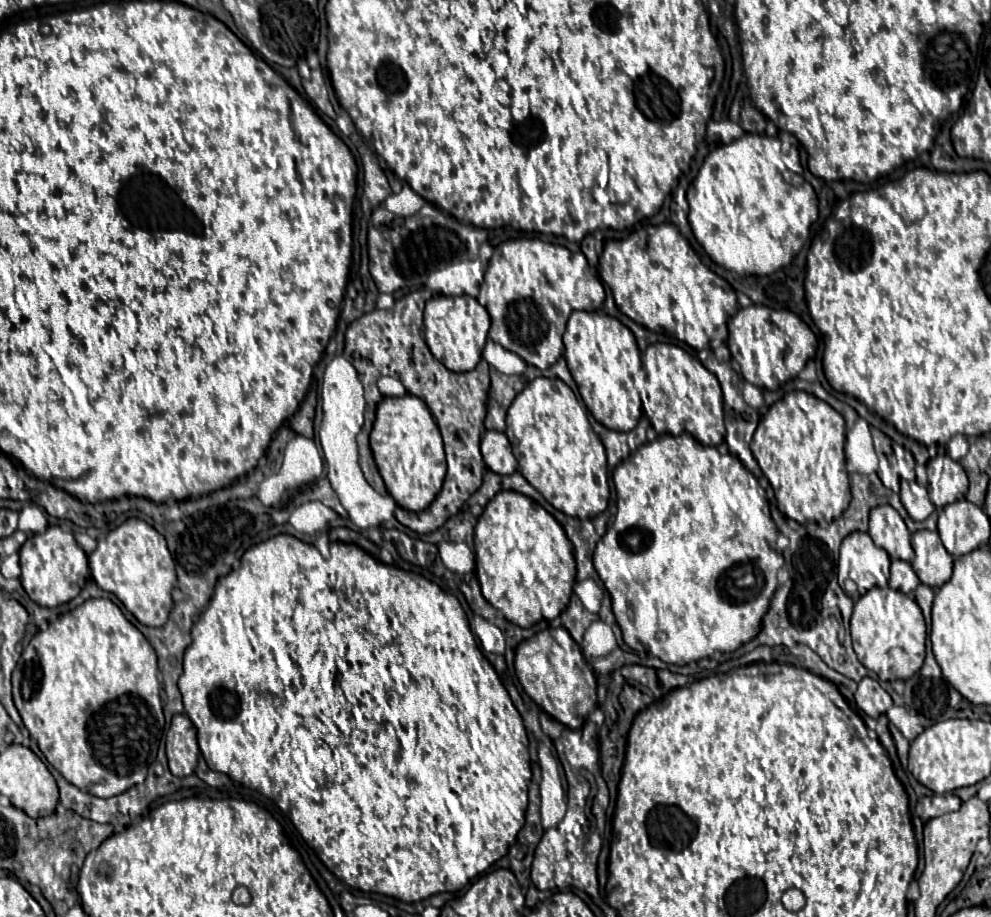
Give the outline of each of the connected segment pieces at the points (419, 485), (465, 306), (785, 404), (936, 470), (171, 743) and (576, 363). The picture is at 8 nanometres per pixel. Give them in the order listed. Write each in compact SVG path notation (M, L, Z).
M412 394L400 398L382 398L376 408L376 420L370 432L370 450L388 494L406 510L424 510L442 490L446 460L440 430L428 406Z
M439 295L426 302L423 313L423 334L426 344L432 350L432 354L452 372L468 372L468 370L476 368L476 364L482 358L482 348L488 338L488 328L490 328L490 316L488 316L486 308L480 306L478 300L472 296Z
M793 391L768 408L754 432L750 448L760 470L774 488L777 507L782 514L800 524L830 522L842 516L850 504L844 440L844 418L812 394Z
M936 456L926 464L928 470L928 494L936 508L944 508L956 500L962 500L968 492L969 480L964 468L950 456Z
M186 714L172 718L170 730L166 734L166 756L174 776L190 776L194 772L200 748L196 742L196 728Z
M574 310L570 314L564 332L564 358L584 400L578 399L578 402L584 406L586 414L592 412L592 416L610 430L630 432L642 416L642 402L634 388L628 364L624 362L632 360L634 352L638 352L636 338L618 318L586 310Z

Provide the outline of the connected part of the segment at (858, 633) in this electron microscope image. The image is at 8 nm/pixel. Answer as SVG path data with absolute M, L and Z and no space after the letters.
M872 588L868 590L856 604L850 618L850 636L854 652L862 666L876 672L880 680L906 680L914 676L922 668L924 654L926 654L926 624L920 606L910 596L892 590L892 588Z

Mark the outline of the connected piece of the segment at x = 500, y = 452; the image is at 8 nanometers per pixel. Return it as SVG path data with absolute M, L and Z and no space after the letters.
M488 430L482 438L482 456L486 466L496 474L514 474L518 468L518 462L512 454L512 446L504 432Z

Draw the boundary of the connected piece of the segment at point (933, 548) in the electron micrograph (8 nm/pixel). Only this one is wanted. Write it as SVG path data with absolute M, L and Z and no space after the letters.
M918 530L912 534L912 548L916 558L912 562L914 572L922 584L940 588L952 576L952 556L946 552L938 532Z

